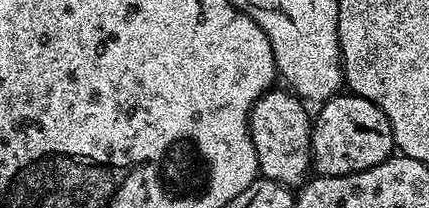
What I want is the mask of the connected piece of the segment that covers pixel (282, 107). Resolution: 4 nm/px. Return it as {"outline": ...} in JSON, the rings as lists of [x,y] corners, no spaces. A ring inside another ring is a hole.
{"outline":[[[275,87],[265,93],[250,112],[250,134],[258,156],[258,171],[269,181],[287,187],[298,187],[307,180],[312,169],[310,134],[312,113],[301,97],[294,96],[285,88]]]}

